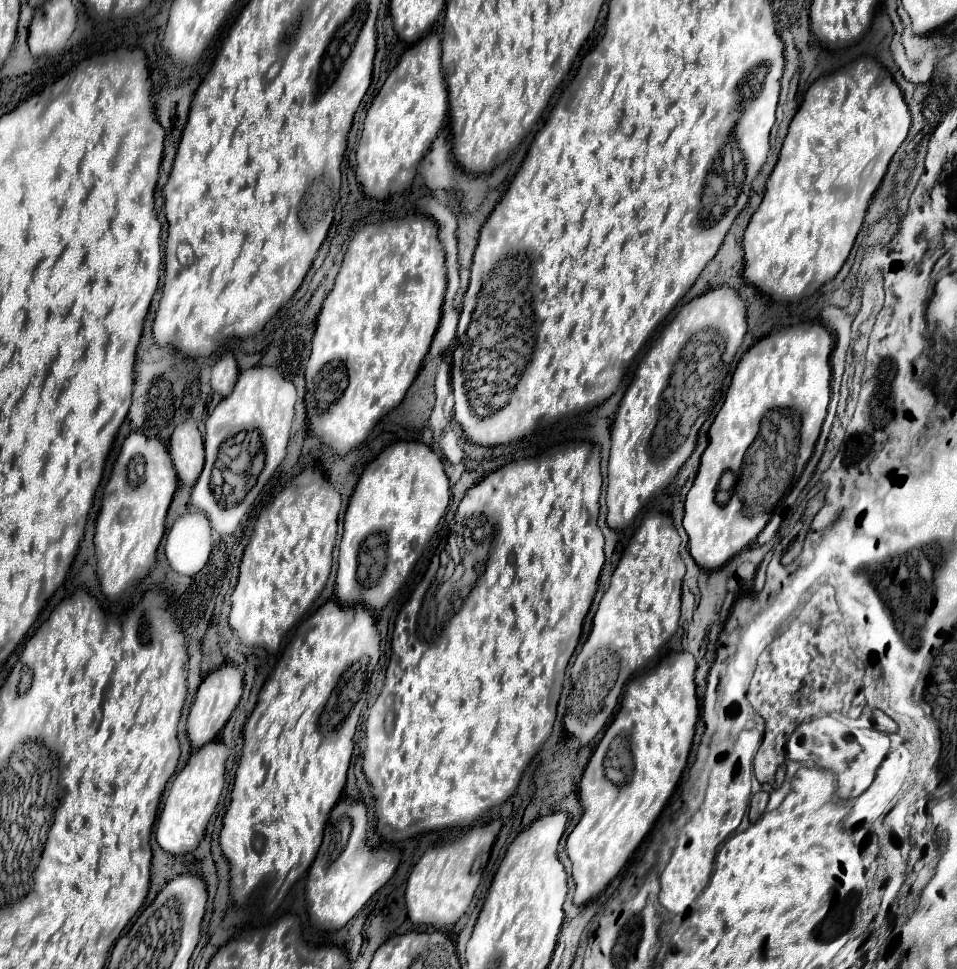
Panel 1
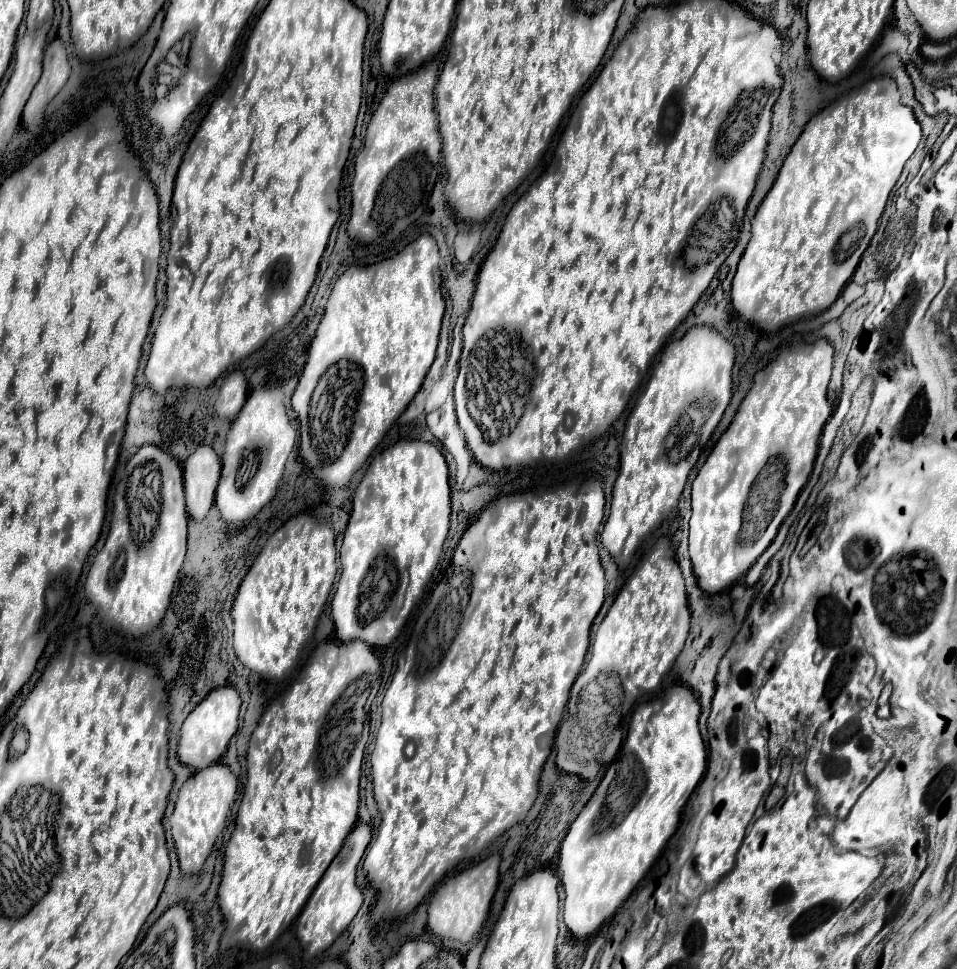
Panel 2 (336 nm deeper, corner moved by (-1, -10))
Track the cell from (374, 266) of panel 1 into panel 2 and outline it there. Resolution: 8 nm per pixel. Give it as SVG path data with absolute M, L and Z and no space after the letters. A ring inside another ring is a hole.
M420 235L394 257L368 267L350 267L334 283L324 317L310 343L306 367L292 395L292 409L300 421L300 455L324 485L334 489L346 487L350 477L364 465L390 425L418 393L436 357L440 323L444 317L438 263L440 255L436 241L430 235ZM328 407L336 407L330 411L330 415L336 417L328 419ZM344 415L352 415L352 421L344 421ZM344 437L348 437L346 445Z

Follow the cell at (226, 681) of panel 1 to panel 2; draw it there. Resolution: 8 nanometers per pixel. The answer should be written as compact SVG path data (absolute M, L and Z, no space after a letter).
M224 685L224 687L212 689L204 697L204 701L188 715L188 719L182 725L182 731L180 731L180 749L178 749L180 761L184 765L196 769L196 771L216 763L224 755L224 751L228 747L228 741L232 739L232 735L238 729L240 705L242 705L242 701L240 701L240 695L238 695L238 691L234 687Z

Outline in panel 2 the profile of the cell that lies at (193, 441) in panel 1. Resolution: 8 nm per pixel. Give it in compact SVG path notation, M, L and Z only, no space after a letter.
M198 447L184 461L184 495L186 511L192 519L202 521L214 503L214 491L220 477L220 457L212 447Z

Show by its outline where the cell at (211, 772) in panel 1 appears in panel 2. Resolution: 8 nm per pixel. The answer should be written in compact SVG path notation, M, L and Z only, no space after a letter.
M214 763L206 769L196 771L180 787L178 801L170 817L170 825L182 873L198 873L202 869L206 857L214 847L214 841L224 829L224 821L230 813L230 805L236 799L236 791L238 791L238 781L230 771L230 767L224 763Z

